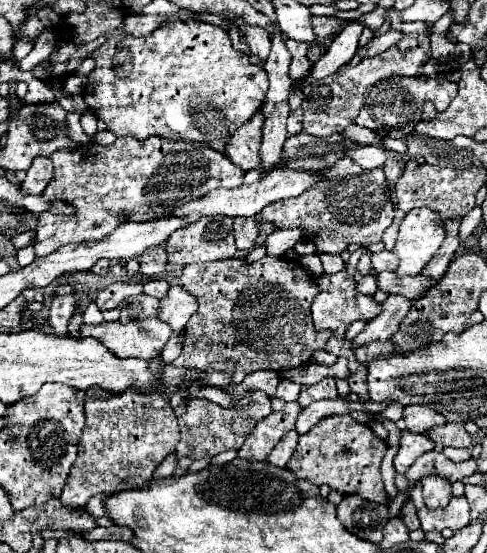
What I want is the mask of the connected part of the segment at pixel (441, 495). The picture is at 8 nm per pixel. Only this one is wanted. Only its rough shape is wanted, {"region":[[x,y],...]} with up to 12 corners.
{"region":[[427,474],[419,478],[425,506],[445,508],[451,500],[451,482]]}

